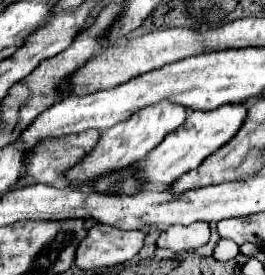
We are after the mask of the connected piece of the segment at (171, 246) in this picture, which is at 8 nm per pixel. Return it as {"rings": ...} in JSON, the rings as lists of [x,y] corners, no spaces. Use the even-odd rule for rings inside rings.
{"rings":[[[190,224],[190,226],[170,226],[158,238],[158,248],[170,252],[196,250],[210,240],[210,224]]]}

